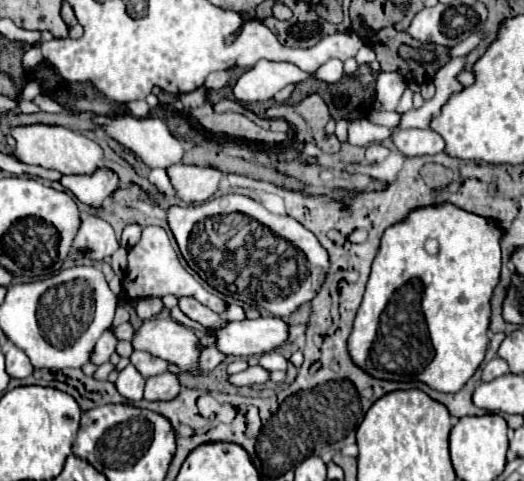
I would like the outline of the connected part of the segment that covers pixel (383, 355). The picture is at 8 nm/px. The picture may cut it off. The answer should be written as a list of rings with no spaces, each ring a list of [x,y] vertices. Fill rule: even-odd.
[[[450,202],[414,208],[404,220],[386,228],[348,340],[352,360],[374,378],[418,380],[438,392],[458,392],[478,370],[486,354],[492,314],[490,300],[500,282],[502,268],[502,236],[504,230],[494,218],[462,210]],[[428,238],[440,242],[436,256],[424,252]]]

